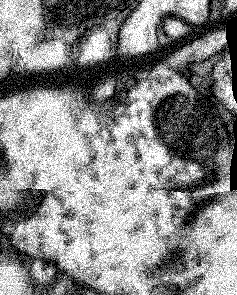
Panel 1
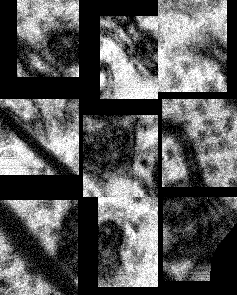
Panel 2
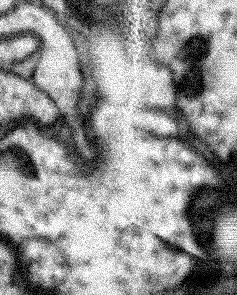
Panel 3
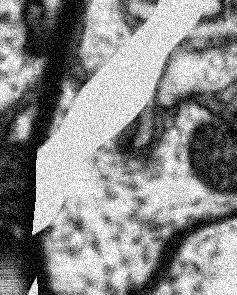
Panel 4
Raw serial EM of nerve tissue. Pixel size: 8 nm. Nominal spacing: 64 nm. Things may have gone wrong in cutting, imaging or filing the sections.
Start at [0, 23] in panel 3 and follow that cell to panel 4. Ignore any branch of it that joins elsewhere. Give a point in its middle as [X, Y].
[106, 35]

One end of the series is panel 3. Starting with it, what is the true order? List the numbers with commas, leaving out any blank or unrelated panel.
3, 4, 2, 1

